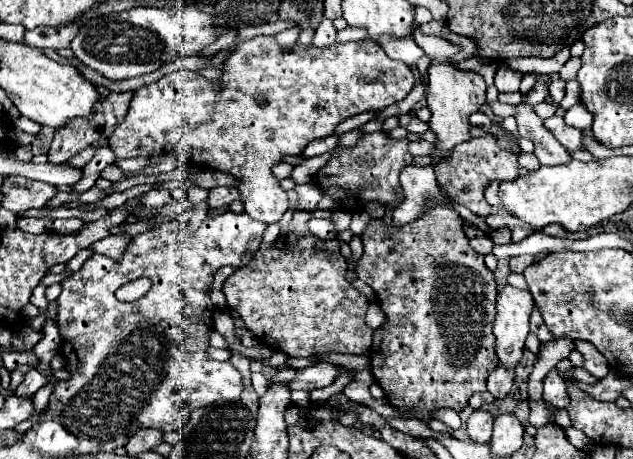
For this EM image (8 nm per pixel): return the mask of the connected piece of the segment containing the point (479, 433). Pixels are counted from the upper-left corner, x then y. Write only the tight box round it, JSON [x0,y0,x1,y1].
[467,409,493,443]

